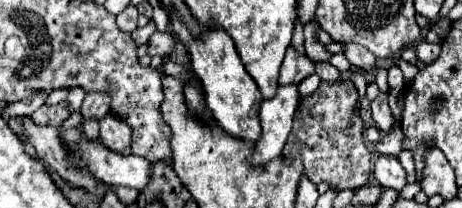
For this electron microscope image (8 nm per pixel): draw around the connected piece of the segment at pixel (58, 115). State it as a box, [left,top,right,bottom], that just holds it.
[32,100,70,128]

